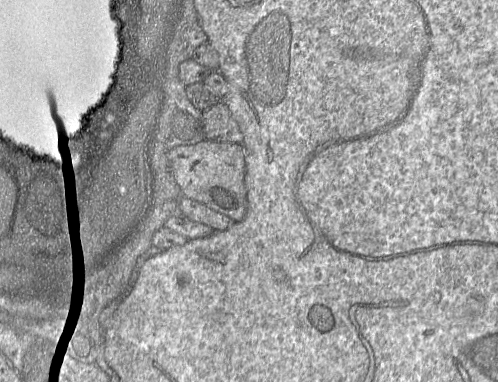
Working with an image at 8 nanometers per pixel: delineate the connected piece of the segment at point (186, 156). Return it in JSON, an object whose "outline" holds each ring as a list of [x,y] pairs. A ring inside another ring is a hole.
{"outline":[[[205,139],[197,144],[180,145],[168,152],[170,169],[184,196],[205,203],[236,222],[248,211],[245,182],[245,152],[241,143]]]}

